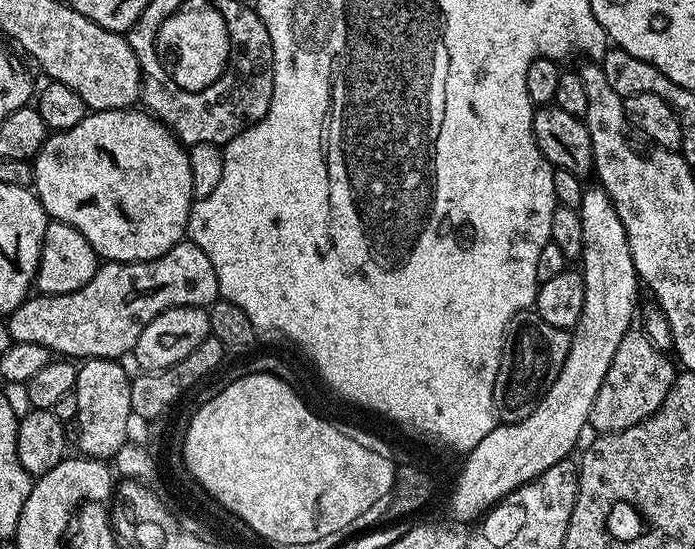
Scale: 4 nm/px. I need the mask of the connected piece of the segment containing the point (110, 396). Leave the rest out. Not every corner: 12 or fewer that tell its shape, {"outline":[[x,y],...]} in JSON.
{"outline":[[119,359],[76,370],[74,444],[111,461],[130,440],[130,372]]}

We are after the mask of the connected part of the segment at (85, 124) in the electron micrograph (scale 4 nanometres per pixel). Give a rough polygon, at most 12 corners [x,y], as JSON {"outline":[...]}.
{"outline":[[136,106],[34,158],[36,197],[101,261],[181,243],[188,148]]}

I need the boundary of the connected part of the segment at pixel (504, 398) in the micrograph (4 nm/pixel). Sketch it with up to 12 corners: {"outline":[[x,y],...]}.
{"outline":[[520,312],[504,335],[492,406],[516,424],[554,386],[569,329]]}

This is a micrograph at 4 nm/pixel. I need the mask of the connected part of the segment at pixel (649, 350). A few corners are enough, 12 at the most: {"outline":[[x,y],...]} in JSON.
{"outline":[[629,330],[598,386],[589,425],[641,424],[664,405],[673,361]]}

